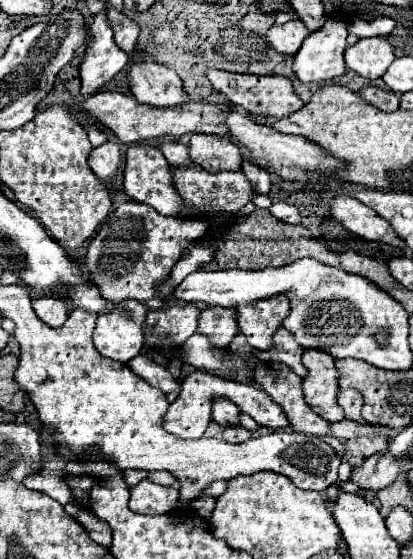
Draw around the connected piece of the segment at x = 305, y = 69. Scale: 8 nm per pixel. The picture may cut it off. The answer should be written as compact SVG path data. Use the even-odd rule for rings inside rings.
M328 18L326 24L318 30L318 32L312 32L306 42L302 44L302 48L298 50L298 54L294 56L294 74L300 82L308 84L308 82L318 82L318 84L324 84L324 82L330 82L338 76L342 76L346 72L346 66L344 66L344 50L346 50L346 24L340 22L340 20L334 20L334 18Z

